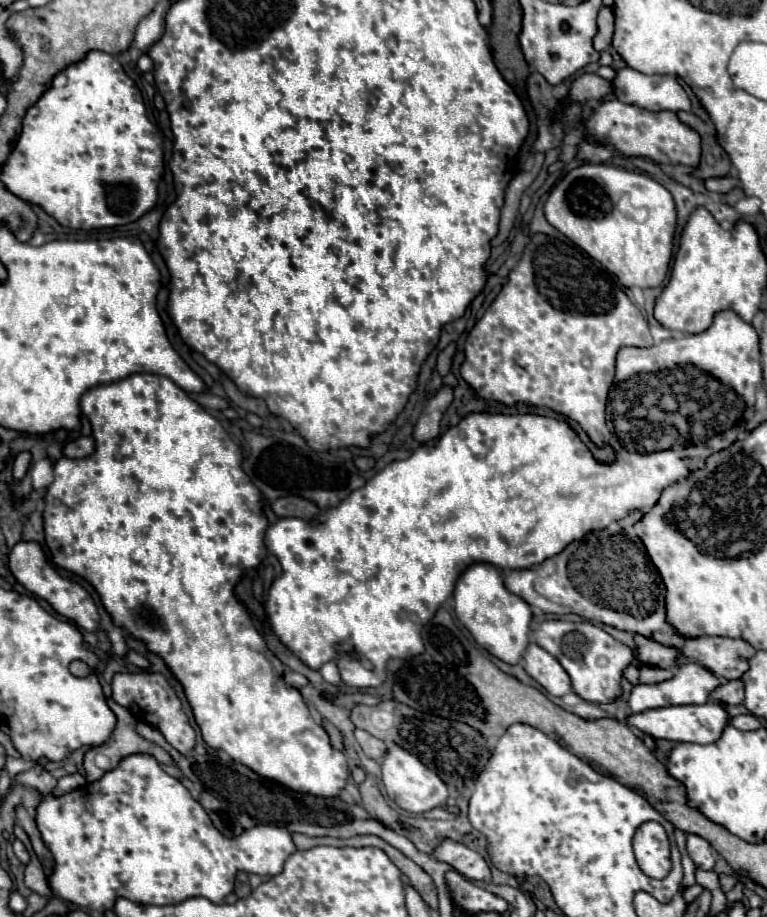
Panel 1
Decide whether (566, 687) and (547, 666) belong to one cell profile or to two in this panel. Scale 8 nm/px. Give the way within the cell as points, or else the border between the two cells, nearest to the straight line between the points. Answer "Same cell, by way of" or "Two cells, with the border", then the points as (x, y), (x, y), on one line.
Same cell, by way of (554, 680)

